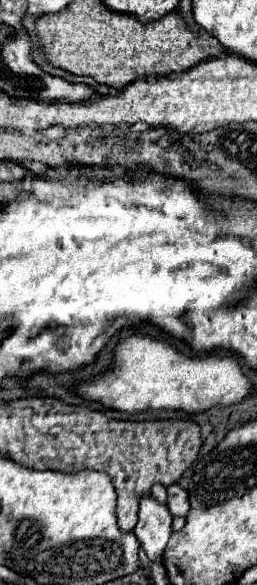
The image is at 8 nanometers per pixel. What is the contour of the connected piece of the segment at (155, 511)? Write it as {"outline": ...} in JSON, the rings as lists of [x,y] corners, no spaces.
{"outline":[[[151,496],[141,498],[139,522],[133,528],[133,532],[151,562],[163,562],[167,542],[173,534],[171,524],[173,516],[169,514],[167,506],[155,502]]]}

